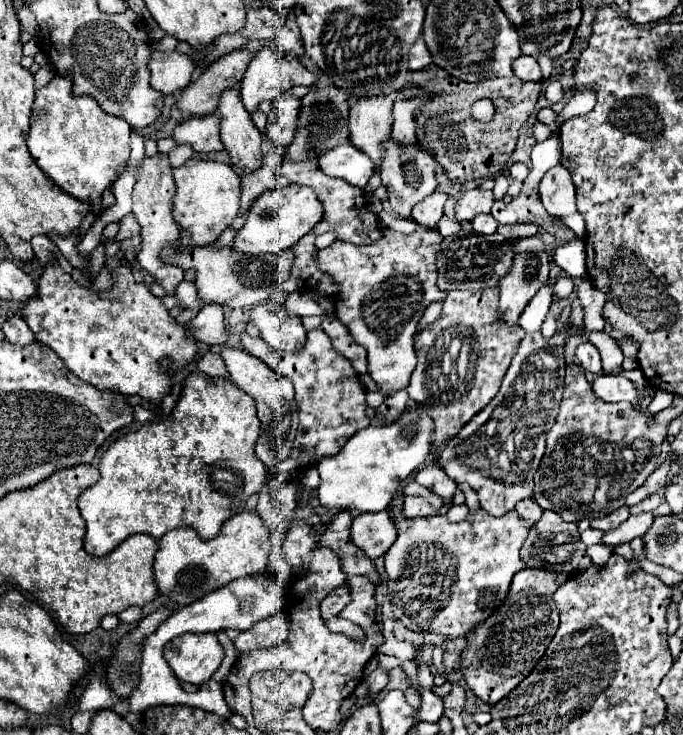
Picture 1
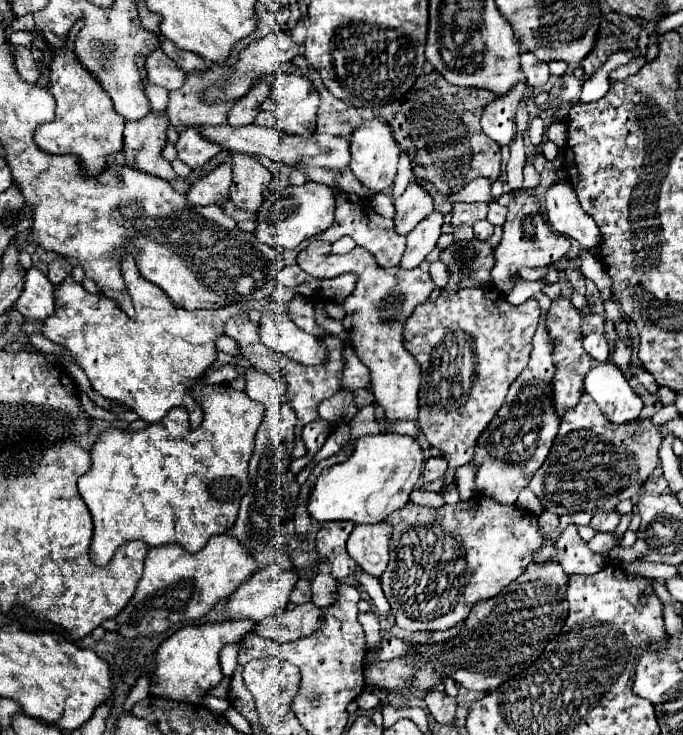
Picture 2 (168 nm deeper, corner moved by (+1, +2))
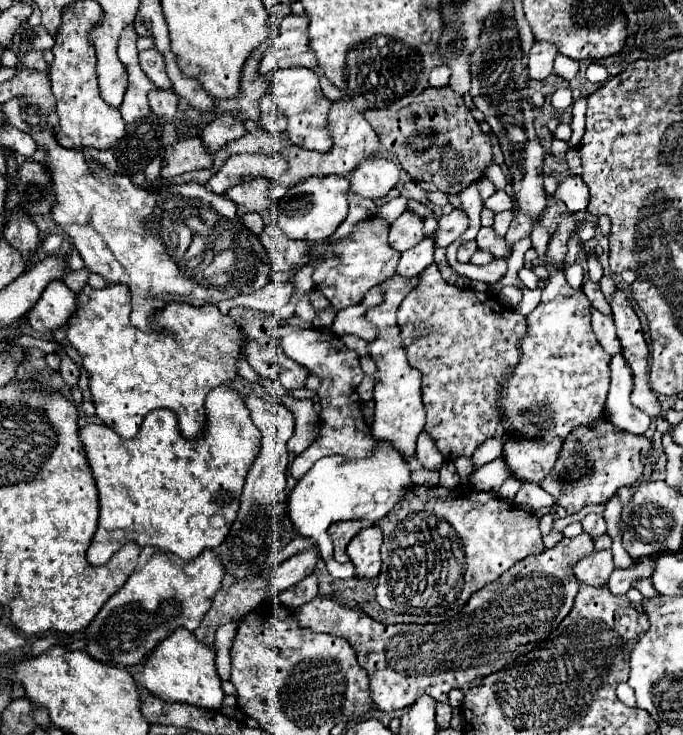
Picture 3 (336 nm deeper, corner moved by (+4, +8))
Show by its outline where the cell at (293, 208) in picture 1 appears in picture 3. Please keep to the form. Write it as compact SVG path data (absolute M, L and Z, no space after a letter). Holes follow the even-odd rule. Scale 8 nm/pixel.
M340 175L326 177L310 177L304 183L292 187L280 203L274 203L270 209L274 211L276 225L290 237L300 241L322 241L334 235L338 225L348 215L348 189L350 181Z

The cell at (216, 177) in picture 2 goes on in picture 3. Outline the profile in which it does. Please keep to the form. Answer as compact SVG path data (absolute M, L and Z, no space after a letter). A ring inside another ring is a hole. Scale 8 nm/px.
M244 153L244 155L232 155L222 169L208 181L208 189L212 193L222 195L228 187L234 187L236 183L246 183L254 177L264 177L268 181L280 179L282 173L286 173L288 163L282 153L272 155L256 155L256 153Z

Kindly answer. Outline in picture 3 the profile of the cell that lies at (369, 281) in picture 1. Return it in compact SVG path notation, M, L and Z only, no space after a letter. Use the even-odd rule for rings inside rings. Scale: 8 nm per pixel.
M394 275L388 279L382 289L384 289L384 303L370 309L366 313L366 319L372 321L380 329L380 337L372 343L368 343L368 351L372 359L376 361L376 387L374 387L374 401L376 401L376 413L374 413L374 423L372 423L372 437L374 441L386 441L390 443L398 453L402 453L406 459L410 459L416 453L416 437L424 429L424 405L420 397L420 371L414 369L404 351L404 343L400 339L400 327L396 323L396 311L402 303L402 299L418 285L418 277L412 279L402 279L400 275Z

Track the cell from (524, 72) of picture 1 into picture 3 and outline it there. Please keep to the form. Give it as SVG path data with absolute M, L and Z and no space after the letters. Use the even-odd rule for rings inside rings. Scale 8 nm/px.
M534 43L530 53L528 53L528 73L530 79L540 79L544 81L550 73L552 73L552 65L554 59L558 55L558 47L554 47L552 43Z

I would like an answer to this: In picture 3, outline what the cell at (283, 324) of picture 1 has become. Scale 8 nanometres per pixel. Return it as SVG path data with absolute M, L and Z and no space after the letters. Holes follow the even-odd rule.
M284 325L284 327L274 329L274 335L280 337L280 345L290 359L304 365L310 375L316 375L320 379L318 399L322 405L322 411L320 411L322 432L304 453L300 453L294 459L290 475L294 479L302 479L302 475L306 475L306 471L318 459L322 459L326 455L334 455L334 453L340 453L346 457L360 457L360 459L370 457L374 451L374 439L370 437L370 431L364 423L362 409L360 409L360 397L356 391L356 387L360 385L360 381L364 377L364 373L360 369L360 357L354 351L346 349L346 345L340 339L336 339L334 333L328 329L298 329L298 327Z

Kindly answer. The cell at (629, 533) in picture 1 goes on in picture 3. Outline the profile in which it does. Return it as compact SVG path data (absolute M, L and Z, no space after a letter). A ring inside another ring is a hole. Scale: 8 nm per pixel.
M586 533L574 539L562 539L552 549L546 549L544 553L536 557L526 557L524 561L510 567L496 581L476 591L458 615L454 615L452 619L444 623L436 623L436 625L432 623L428 625L384 625L368 617L362 609L350 609L322 595L298 607L296 617L302 627L308 627L312 631L332 633L332 635L338 635L350 641L350 645L354 647L358 655L358 663L366 669L370 677L372 701L380 711L390 713L396 709L410 707L424 693L434 697L438 703L448 703L448 693L452 689L458 689L464 683L470 683L474 679L482 679L494 671L500 671L502 667L510 665L524 653L530 653L532 647L544 641L562 623L562 619L572 611L574 597L578 593L578 581L574 577L572 567L574 563L578 563L578 559L590 555L592 551L594 551L594 541Z

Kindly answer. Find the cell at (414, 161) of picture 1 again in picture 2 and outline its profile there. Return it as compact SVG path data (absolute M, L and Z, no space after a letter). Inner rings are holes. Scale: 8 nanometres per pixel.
M413 179L403 195L395 199L395 209L395 229L397 233L407 235L423 217L433 211L433 197L419 183L419 179Z

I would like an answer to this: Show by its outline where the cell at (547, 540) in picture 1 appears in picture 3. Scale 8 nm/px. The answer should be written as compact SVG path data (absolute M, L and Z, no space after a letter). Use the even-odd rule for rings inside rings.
M610 549L600 551L600 553L592 553L574 565L576 579L580 583L592 585L592 587L606 585L612 571L614 571L614 563L612 563L612 551Z

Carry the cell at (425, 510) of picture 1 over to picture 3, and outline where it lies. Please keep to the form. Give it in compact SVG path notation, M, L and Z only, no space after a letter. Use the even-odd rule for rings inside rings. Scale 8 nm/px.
M430 265L420 281L418 281L418 287L414 287L414 291L410 291L406 295L406 299L402 301L400 309L398 309L398 325L402 329L402 341L404 341L404 349L406 349L406 355L408 355L408 361L412 367L416 367L420 373L422 373L422 401L424 401L424 407L426 407L426 427L424 427L424 433L428 433L434 441L436 441L436 447L438 451L442 453L442 457L446 461L454 461L456 457L472 457L472 453L490 437L496 435L498 431L498 425L500 425L500 411L496 409L496 401L498 401L498 385L502 383L502 377L508 375L510 367L514 367L518 363L518 339L526 333L526 317L522 317L520 313L512 311L512 309L504 309L500 307L498 299L492 295L492 293L478 293L474 291L472 287L468 289L460 289L460 287L454 287L454 285L448 285L442 277L440 277L440 271L437 269L437 265Z

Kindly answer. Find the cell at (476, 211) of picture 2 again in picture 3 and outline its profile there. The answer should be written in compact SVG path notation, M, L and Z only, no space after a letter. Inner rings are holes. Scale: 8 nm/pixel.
M454 209L450 215L442 215L438 219L438 227L436 227L434 235L432 235L434 245L436 247L448 247L466 229L468 229L468 217L460 209Z

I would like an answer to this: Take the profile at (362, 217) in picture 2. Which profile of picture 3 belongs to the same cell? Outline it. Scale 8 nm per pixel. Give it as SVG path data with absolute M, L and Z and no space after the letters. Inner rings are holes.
M376 217L356 223L354 231L344 241L338 241L334 245L326 245L326 241L324 243L312 243L308 263L312 263L314 257L318 257L320 253L326 257L326 263L320 263L314 269L314 277L312 277L314 287L320 289L328 297L330 305L338 311L362 303L364 295L372 287L390 279L390 275L396 273L396 265L400 259L400 253L388 245L386 223L382 223Z

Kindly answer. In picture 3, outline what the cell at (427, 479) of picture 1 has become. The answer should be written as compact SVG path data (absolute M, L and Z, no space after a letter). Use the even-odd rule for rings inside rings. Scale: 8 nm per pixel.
M420 433L420 435L418 435L416 459L418 459L418 463L420 463L422 467L428 467L428 469L438 469L438 467L442 467L442 463L444 463L440 451L436 449L434 439L430 439L430 435L426 435L426 433Z

